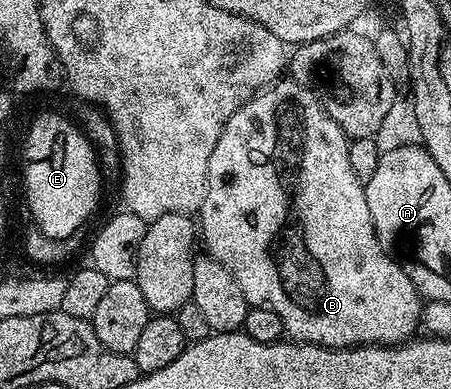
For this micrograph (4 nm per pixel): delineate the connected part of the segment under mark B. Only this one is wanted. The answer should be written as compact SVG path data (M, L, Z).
M279 80L272 86L249 98L240 109L224 124L212 156L208 156L208 180L206 195L200 211L200 242L205 253L220 260L228 272L240 284L250 306L272 308L284 324L286 334L296 342L310 342L313 346L331 346L334 350L347 350L350 346L397 346L409 342L419 333L422 324L424 299L418 289L408 280L404 268L380 244L372 224L372 212L368 212L366 187L352 173L352 164L348 160L348 148L351 139L332 120L329 109L318 100L311 87L302 86L293 80Z

